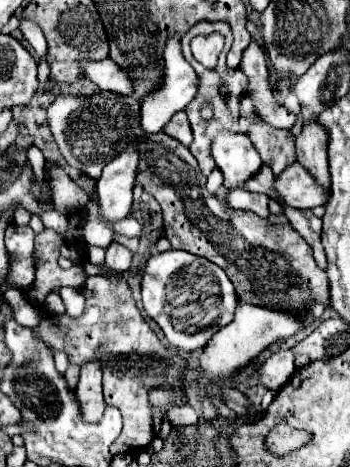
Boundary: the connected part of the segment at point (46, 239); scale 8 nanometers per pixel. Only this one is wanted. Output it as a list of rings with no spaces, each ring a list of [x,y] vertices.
[[[44,230],[36,234],[34,240],[34,252],[36,252],[36,280],[34,288],[28,292],[28,298],[32,304],[44,304],[46,296],[52,290],[58,290],[62,286],[82,286],[86,280],[86,272],[82,266],[62,270],[58,266],[60,256],[60,234],[54,230]]]

